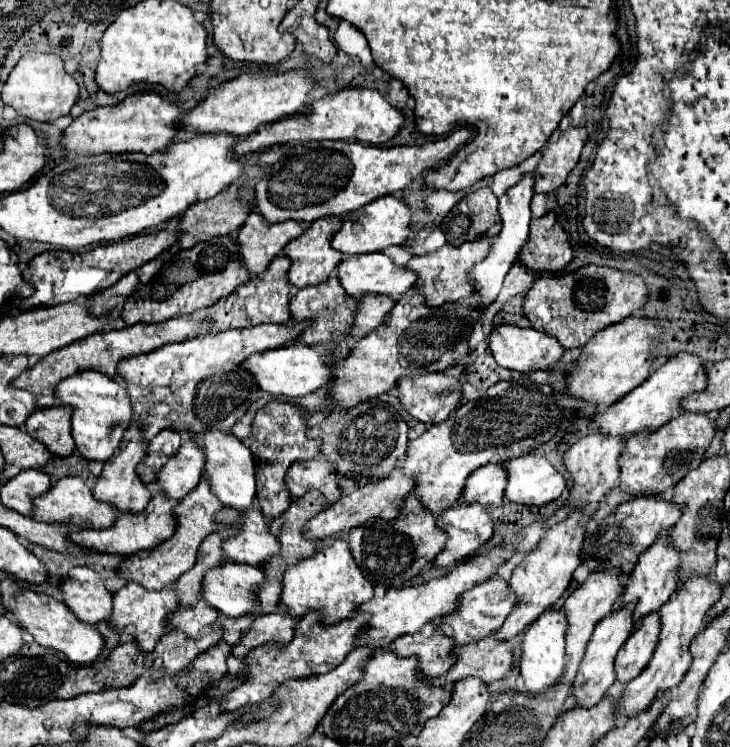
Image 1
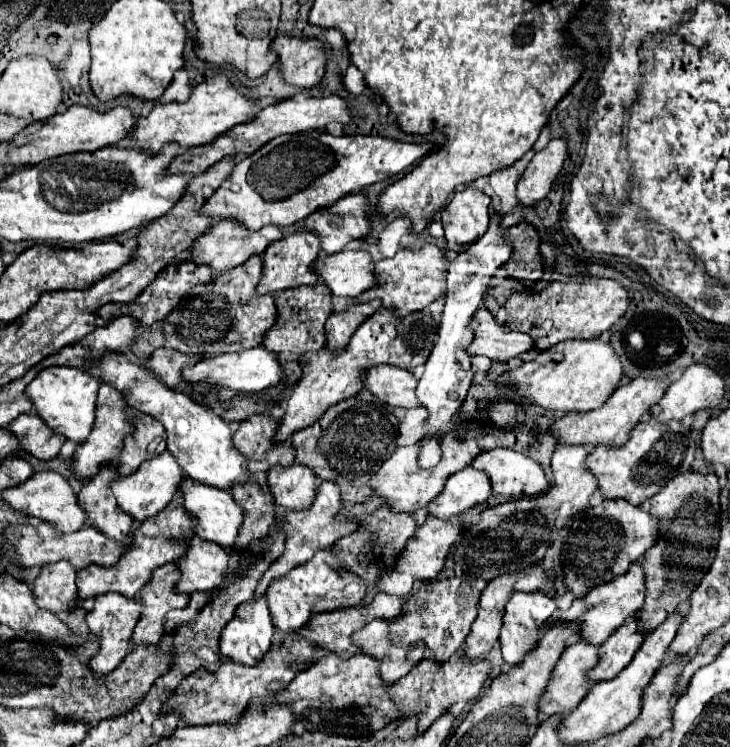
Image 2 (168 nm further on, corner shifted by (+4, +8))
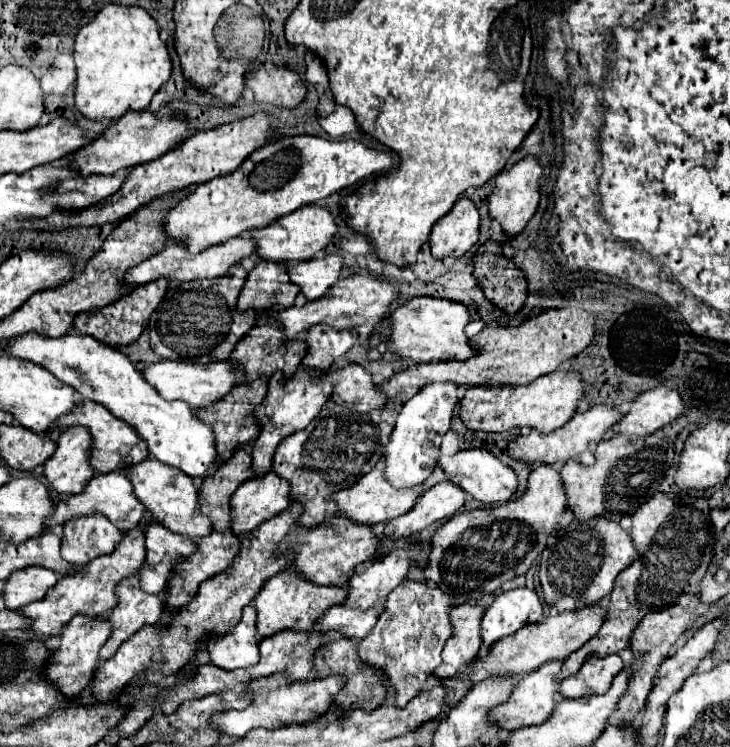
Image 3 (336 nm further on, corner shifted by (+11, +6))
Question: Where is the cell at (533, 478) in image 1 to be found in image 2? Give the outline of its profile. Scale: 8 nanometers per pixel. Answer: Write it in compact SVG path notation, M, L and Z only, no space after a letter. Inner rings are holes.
M485 450L475 462L471 462L471 466L489 476L491 490L499 496L537 496L549 488L543 468L515 450Z

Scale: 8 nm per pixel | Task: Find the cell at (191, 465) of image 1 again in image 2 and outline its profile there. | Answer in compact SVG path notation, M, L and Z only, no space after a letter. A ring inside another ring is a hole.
M163 452L163 454L143 462L143 466L139 466L139 470L135 470L135 474L119 476L115 482L111 482L111 488L117 498L117 506L123 512L131 514L135 520L143 522L149 516L159 514L171 502L173 494L179 490L181 480L183 480L181 466L177 464L177 460L169 452Z

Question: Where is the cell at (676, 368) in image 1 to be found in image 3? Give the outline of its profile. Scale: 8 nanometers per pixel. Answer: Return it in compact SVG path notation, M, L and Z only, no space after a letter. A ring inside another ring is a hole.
M598 404L592 406L586 412L578 412L568 424L564 424L562 428L550 432L550 434L542 434L538 430L530 430L528 436L520 436L514 442L510 442L508 446L508 454L526 462L544 462L544 464L564 464L568 460L576 460L582 464L594 464L594 452L598 442L604 438L604 434L608 430L612 430L612 426L622 418L624 414L610 404Z

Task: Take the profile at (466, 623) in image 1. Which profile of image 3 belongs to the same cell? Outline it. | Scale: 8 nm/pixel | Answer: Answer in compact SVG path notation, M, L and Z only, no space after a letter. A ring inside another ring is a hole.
M404 580L388 594L388 608L380 614L378 624L360 642L360 658L386 672L390 690L396 690L396 704L404 708L442 662L444 642L452 636L452 594L430 588L424 582Z

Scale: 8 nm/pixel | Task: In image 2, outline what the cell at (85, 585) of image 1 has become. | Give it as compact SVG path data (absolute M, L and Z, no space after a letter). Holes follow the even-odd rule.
M69 562L45 564L33 580L35 604L51 612L71 612L77 606L75 574L77 570Z

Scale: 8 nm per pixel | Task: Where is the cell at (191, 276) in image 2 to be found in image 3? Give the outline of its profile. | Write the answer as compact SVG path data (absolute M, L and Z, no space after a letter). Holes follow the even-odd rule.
M166 278L148 282L148 284L142 284L142 286L136 286L134 290L124 294L114 304L108 304L108 306L100 308L100 310L92 310L92 312L80 312L76 316L76 320L74 320L74 326L82 334L92 334L96 340L100 340L104 344L110 344L110 346L132 344L142 334L142 330L146 328L152 312L162 302L166 290L168 290L168 280Z

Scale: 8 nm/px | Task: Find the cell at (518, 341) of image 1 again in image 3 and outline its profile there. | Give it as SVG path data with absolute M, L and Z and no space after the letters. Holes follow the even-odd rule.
M420 296L420 298L410 298L406 300L402 306L396 308L396 312L392 312L392 316L388 316L388 320L394 320L394 326L384 322L386 326L390 326L392 334L390 340L386 344L380 344L380 352L396 352L404 358L412 358L416 362L430 362L430 360L468 360L472 358L478 350L468 342L468 336L464 334L464 328L470 324L470 312L464 304L454 302L454 300L446 300L446 298L432 298L432 296Z

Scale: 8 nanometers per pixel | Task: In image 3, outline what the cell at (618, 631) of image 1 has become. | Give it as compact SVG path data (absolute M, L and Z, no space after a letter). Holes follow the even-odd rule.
M550 660L548 664L542 664L538 670L526 674L522 682L516 684L508 704L502 704L500 708L492 708L490 720L498 722L500 728L506 728L506 730L518 730L518 728L540 724L548 720L548 716L552 716L554 706L556 706L554 698L560 688L560 680L556 676L562 672L562 666L564 666L564 660Z

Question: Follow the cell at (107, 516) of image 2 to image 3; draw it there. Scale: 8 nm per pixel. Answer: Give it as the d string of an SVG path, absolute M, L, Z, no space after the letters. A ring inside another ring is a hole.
M100 512L76 516L64 524L62 558L74 566L84 566L90 560L112 552L122 536L122 530Z

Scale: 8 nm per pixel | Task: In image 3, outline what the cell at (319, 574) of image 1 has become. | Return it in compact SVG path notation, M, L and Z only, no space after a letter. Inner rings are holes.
M290 568L284 572L278 572L276 576L272 576L272 580L268 580L268 584L260 590L260 594L254 600L256 612L258 612L258 634L260 636L272 636L276 632L288 630L288 628L300 628L312 630L312 626L316 624L316 620L332 606L344 604L344 600L348 598L348 590L342 586L320 586L316 582L306 580L298 570Z

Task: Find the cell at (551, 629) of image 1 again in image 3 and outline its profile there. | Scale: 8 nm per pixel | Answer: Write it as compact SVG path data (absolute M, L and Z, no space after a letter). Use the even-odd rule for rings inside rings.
M516 588L516 590L508 590L502 592L486 610L484 620L482 620L482 648L480 648L480 656L488 656L490 648L504 636L514 634L518 628L522 628L526 622L538 622L542 620L542 602L538 598L538 594L534 590L528 588Z

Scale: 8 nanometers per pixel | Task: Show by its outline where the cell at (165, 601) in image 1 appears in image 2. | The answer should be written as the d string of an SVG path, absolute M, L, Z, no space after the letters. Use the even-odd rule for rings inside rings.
M109 592L109 594L101 594L101 596L95 598L91 612L85 616L85 622L91 630L91 634L95 634L99 638L99 652L87 662L91 666L91 670L95 670L97 674L107 674L123 662L123 658L133 648L129 638L133 634L133 628L137 624L137 618L139 618L141 610L143 610L143 606L137 600L127 600L121 594Z

